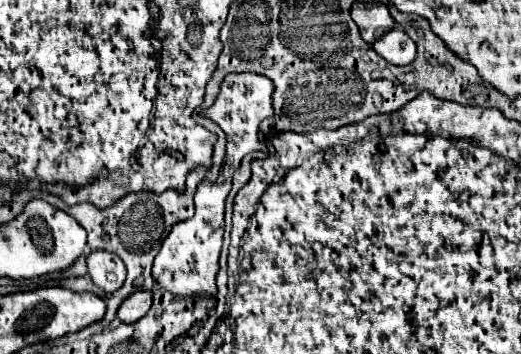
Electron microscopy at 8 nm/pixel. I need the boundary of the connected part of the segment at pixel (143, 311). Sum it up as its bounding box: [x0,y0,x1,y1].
[119,291,153,323]

